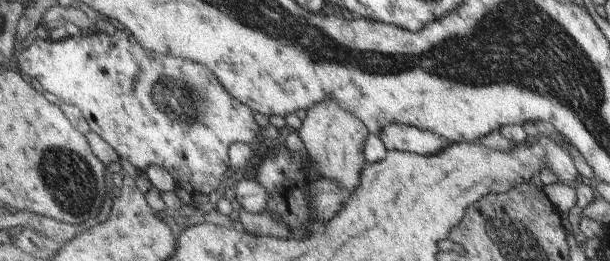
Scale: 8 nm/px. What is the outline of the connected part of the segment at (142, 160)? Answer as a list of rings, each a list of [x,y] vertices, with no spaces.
[[[120,26],[116,27],[113,35],[96,31],[83,37],[81,35],[68,36],[62,41],[50,41],[49,39],[40,38],[33,39],[29,46],[24,48],[18,55],[18,65],[21,71],[26,73],[27,76],[37,79],[42,84],[42,87],[56,96],[60,102],[65,101],[65,103],[71,103],[71,105],[75,105],[75,107],[81,109],[81,112],[85,115],[85,119],[87,119],[90,130],[101,135],[113,147],[118,157],[122,157],[125,161],[128,161],[137,170],[145,170],[153,165],[165,169],[176,185],[184,185],[186,192],[209,194],[215,191],[215,187],[221,181],[221,175],[225,175],[225,171],[229,167],[229,161],[227,161],[229,143],[240,142],[249,144],[253,142],[255,135],[257,135],[257,129],[259,129],[255,125],[253,117],[251,117],[251,110],[225,90],[225,87],[217,81],[217,77],[213,74],[212,70],[195,61],[183,59],[183,57],[173,57],[172,54],[166,54],[165,52],[156,53],[155,51],[144,49],[127,29]]]

